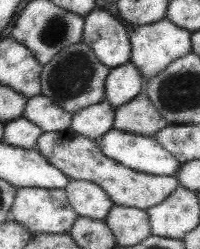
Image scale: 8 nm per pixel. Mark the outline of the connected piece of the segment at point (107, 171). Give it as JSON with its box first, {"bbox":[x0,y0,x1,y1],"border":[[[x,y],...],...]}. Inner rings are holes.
{"bbox":[36,129,179,210],"border":[[[66,129],[56,132],[42,132],[36,140],[36,151],[46,158],[46,161],[59,169],[68,180],[82,180],[95,183],[110,198],[113,205],[135,207],[147,210],[154,204],[160,203],[179,185],[175,176],[148,175],[132,171],[122,164],[108,159],[100,150],[97,141],[88,139],[80,134]]]}

